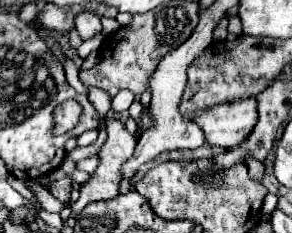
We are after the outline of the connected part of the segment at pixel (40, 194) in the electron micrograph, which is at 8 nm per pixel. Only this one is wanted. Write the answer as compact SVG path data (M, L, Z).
M27 180L28 188L34 193L36 199L41 204L43 209L49 213L60 213L65 208L65 203L60 202L52 194L41 185L36 183L35 180Z

